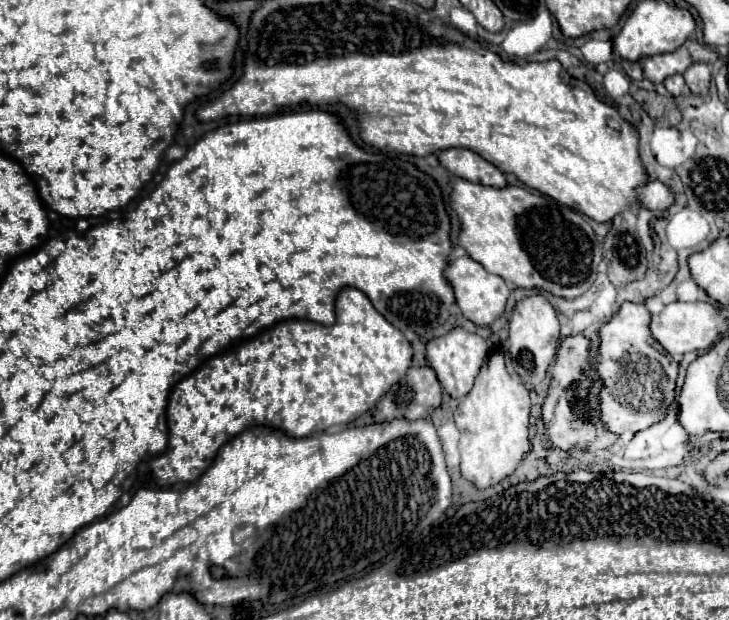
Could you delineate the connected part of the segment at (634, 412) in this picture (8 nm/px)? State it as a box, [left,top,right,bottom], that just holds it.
[596,303,678,433]

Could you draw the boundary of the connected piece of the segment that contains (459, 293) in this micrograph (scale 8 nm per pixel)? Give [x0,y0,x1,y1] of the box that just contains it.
[446,257,512,327]

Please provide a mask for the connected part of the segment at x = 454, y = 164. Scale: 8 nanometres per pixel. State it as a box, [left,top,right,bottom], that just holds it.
[438,149,506,187]

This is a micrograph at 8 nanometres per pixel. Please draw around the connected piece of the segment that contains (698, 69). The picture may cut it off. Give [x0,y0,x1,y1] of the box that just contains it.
[684,63,712,95]

